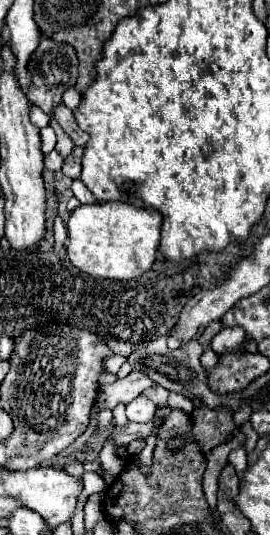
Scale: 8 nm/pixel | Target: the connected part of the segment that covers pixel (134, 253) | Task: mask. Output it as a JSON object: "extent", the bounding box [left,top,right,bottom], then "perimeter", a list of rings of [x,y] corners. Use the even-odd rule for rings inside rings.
{"extent":[67,201,161,281],"perimeter":[[[120,201],[79,205],[71,211],[67,255],[85,275],[95,279],[129,281],[151,269],[159,245],[161,215],[153,209],[137,209]]]}

